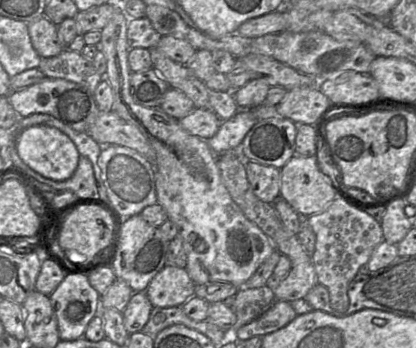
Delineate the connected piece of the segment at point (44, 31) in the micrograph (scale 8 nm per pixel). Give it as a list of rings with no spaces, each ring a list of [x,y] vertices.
[[[45,16],[28,23],[32,45],[42,58],[54,57],[66,47],[57,35],[57,25]]]

